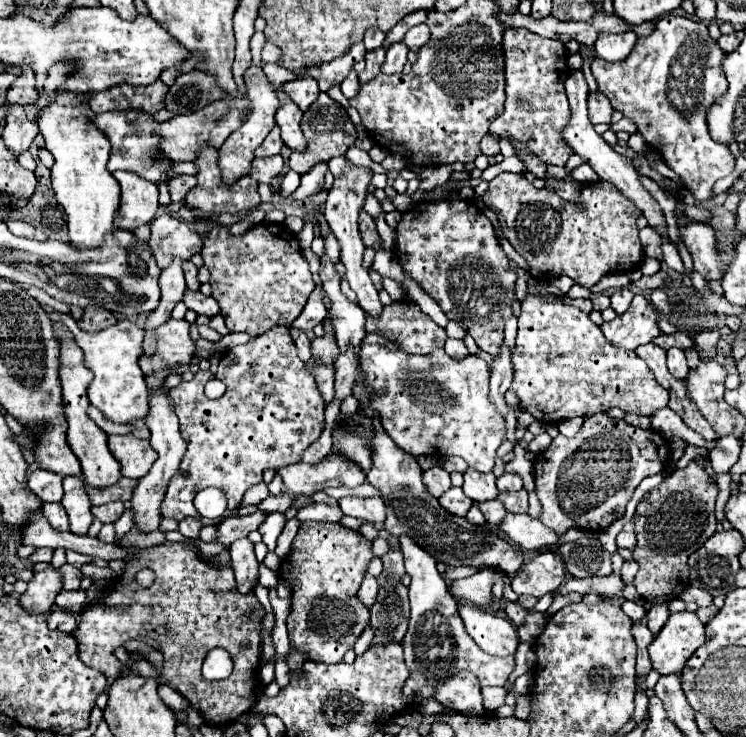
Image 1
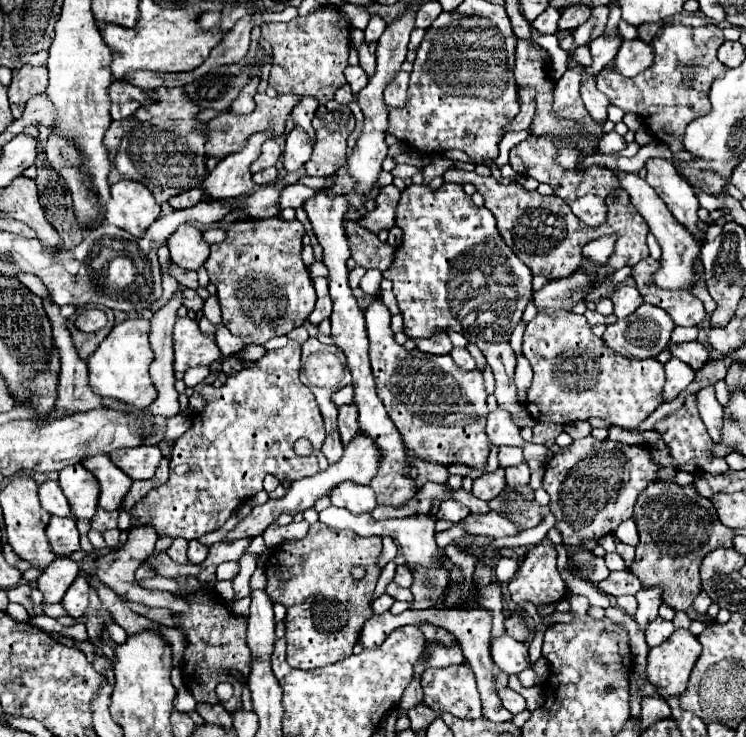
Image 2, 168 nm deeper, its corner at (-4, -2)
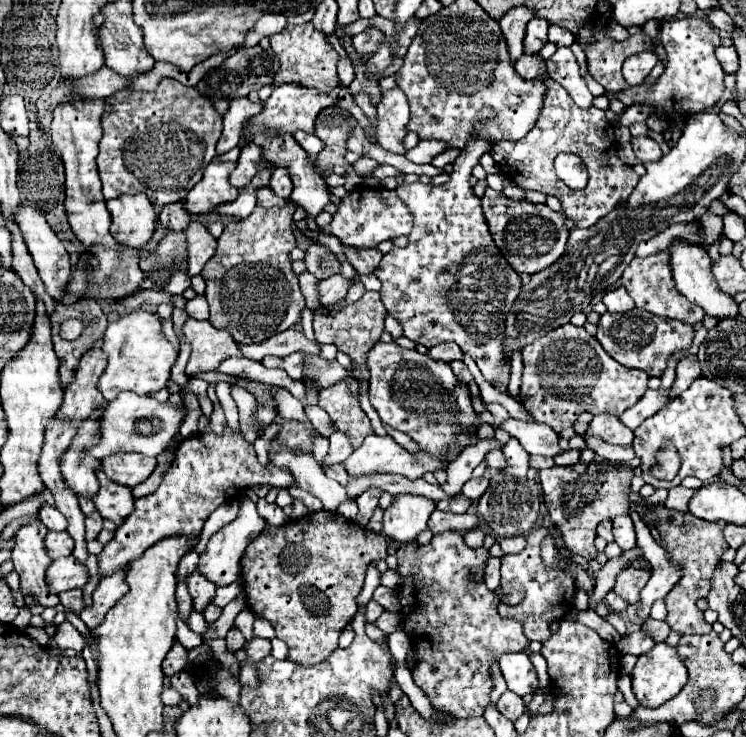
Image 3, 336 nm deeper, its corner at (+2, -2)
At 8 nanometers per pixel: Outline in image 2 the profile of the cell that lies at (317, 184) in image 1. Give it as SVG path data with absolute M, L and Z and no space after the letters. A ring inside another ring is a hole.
M292 184L292 186L286 186L278 198L278 206L284 210L284 208L300 208L304 204L306 198L314 196L316 190L304 186L304 184Z

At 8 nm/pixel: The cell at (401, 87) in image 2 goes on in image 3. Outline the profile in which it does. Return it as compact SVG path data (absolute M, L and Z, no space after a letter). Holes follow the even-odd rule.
M400 86L382 90L376 110L380 116L380 142L378 144L388 152L404 154L406 148L402 146L402 138L406 136L404 126L408 124L408 102Z

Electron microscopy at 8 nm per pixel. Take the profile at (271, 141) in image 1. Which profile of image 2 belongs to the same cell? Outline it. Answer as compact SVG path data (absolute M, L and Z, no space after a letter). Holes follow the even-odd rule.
M270 138L270 140L266 140L264 144L262 144L262 154L260 154L260 158L256 160L256 162L252 162L252 174L256 174L256 172L260 172L260 170L264 170L264 168L268 168L268 166L274 166L276 162L278 162L278 156L280 156L280 146L278 146L278 142L274 140L274 138Z

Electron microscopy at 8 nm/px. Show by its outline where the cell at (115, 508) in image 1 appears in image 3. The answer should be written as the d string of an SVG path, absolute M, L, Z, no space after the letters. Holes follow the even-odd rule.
M98 512L86 516L86 540L94 540L102 530L102 524L104 524L104 518Z

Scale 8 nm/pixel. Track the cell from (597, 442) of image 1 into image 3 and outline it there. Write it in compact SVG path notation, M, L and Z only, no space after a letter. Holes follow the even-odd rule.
M578 462L574 466L558 466L540 470L540 484L544 490L544 504L552 518L552 524L560 530L564 544L574 554L592 560L598 552L594 548L596 526L602 520L614 520L620 514L630 512L628 490L630 480L634 478L634 468L624 464L604 462Z

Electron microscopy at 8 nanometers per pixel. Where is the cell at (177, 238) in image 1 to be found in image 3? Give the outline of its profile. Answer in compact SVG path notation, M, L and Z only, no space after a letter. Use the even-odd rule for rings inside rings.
M198 220L190 222L190 226L184 230L184 236L188 240L188 276L196 276L212 258L216 250L216 238L210 236L210 232Z

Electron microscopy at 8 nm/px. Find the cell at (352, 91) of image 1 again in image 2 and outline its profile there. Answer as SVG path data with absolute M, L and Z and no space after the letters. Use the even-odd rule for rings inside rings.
M348 66L344 70L344 76L346 76L348 84L352 86L354 94L358 94L366 86L366 82L368 82L368 76L366 76L366 72L360 66Z

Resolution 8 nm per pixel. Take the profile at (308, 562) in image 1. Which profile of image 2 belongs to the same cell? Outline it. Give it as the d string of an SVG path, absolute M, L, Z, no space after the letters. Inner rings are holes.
M322 522L310 526L302 540L286 540L266 560L266 594L272 602L286 606L286 648L288 664L300 670L314 670L346 656L358 642L364 622L374 614L370 600L380 576L376 560L382 552L382 538L362 538L352 530L332 530ZM362 564L366 576L354 580L350 568Z

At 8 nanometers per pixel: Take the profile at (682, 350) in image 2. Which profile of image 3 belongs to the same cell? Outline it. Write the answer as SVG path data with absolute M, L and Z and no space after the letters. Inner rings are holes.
M694 354L684 356L684 358L678 362L678 368L676 368L676 380L674 380L674 384L672 384L672 398L678 396L680 392L684 392L698 376L700 376L698 358L696 358Z

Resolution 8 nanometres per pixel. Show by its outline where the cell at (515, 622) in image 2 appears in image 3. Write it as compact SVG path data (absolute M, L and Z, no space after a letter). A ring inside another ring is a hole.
M442 532L436 534L426 546L402 546L398 552L398 572L402 576L402 584L396 588L402 598L400 622L404 632L412 638L414 648L418 652L418 666L412 670L414 682L424 690L432 708L442 714L450 714L454 718L470 718L482 716L484 706L490 698L490 662L498 658L502 652L522 652L528 646L528 638L524 636L524 628L514 618L502 618L498 614L498 604L504 602L510 605L519 604L524 598L522 592L512 592L508 595L498 595L490 592L484 586L484 566L490 556L488 550L478 548L472 550L464 544L460 534Z

